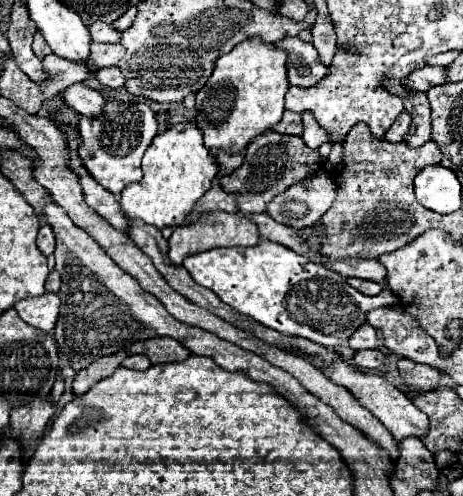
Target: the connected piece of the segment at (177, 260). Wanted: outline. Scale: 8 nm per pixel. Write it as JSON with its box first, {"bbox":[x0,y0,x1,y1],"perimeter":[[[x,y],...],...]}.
{"bbox":[168,212,260,266],"perimeter":[[[208,212],[200,218],[200,222],[196,224],[184,224],[174,228],[170,240],[168,240],[168,256],[172,260],[172,264],[182,266],[182,262],[188,256],[200,254],[204,250],[212,250],[218,246],[254,246],[260,242],[258,236],[258,228],[254,226],[254,222],[250,222],[244,214],[226,214],[226,212]]]}

